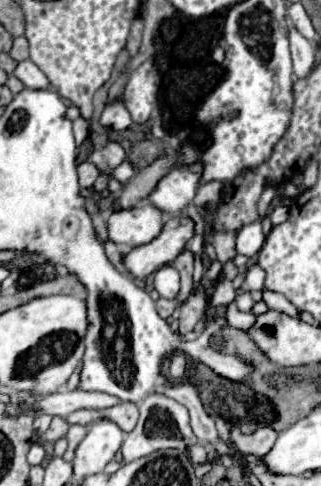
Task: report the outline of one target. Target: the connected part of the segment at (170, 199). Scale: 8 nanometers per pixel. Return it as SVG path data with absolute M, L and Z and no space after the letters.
M201 164L181 166L181 170L175 168L167 176L163 176L163 180L159 180L155 190L147 196L147 200L165 214L181 216L183 208L189 206L191 200L195 198L199 176L201 176Z

